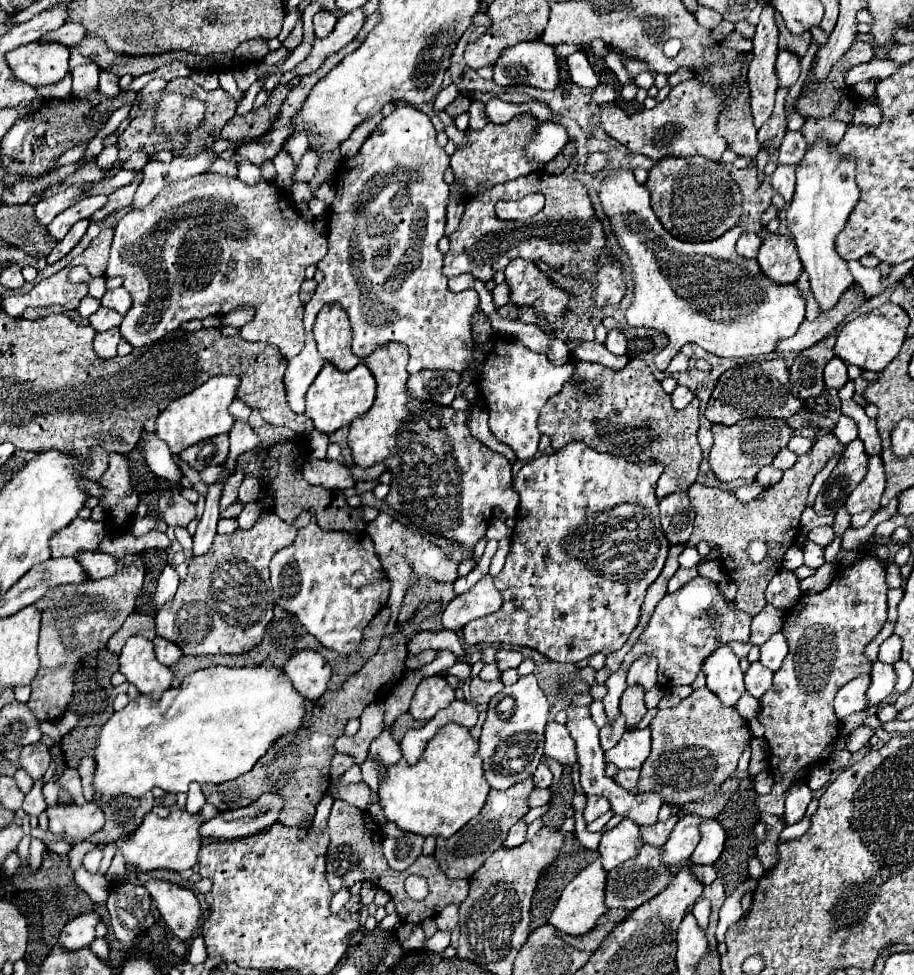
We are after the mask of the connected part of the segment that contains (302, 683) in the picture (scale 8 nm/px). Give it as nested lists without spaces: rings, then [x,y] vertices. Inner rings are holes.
[[[303,650],[295,654],[285,664],[285,674],[307,700],[317,700],[325,690],[331,678],[331,666],[313,650]]]

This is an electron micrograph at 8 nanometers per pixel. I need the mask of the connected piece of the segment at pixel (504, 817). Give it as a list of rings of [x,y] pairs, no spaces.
[[[525,778],[503,792],[491,790],[487,796],[487,802],[483,806],[483,812],[479,812],[479,816],[475,820],[471,820],[471,824],[467,824],[467,828],[463,828],[463,832],[455,832],[455,836],[451,836],[451,840],[437,838],[437,848],[435,848],[433,856],[435,856],[435,860],[439,860],[439,868],[443,868],[447,878],[469,878],[485,862],[485,858],[491,852],[501,848],[501,842],[507,836],[509,828],[529,810],[527,796],[531,790],[533,790],[533,778]]]

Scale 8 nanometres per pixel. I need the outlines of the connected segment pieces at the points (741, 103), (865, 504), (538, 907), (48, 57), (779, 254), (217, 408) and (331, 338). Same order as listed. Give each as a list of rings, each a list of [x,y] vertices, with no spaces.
[[[745,86],[743,92],[731,102],[725,104],[725,112],[719,118],[719,134],[727,138],[729,150],[739,156],[751,156],[755,160],[759,152],[757,142],[757,128],[753,126],[751,108],[749,108],[749,88]]]
[[[869,456],[869,466],[867,466],[867,474],[861,480],[861,484],[851,492],[851,496],[845,502],[847,512],[853,514],[861,514],[865,510],[879,510],[879,498],[885,490],[885,472],[883,472],[883,462],[879,456]]]
[[[573,832],[565,836],[565,856],[561,848],[557,860],[549,864],[549,868],[543,870],[543,874],[537,880],[531,904],[531,930],[547,924],[565,884],[571,882],[579,870],[583,870],[597,858],[599,852],[583,848]]]
[[[31,42],[5,54],[13,78],[31,86],[49,86],[69,72],[69,48],[63,44]]]
[[[773,234],[763,240],[757,262],[761,272],[777,284],[793,284],[801,272],[799,252],[793,240],[781,234]]]
[[[215,376],[215,378],[209,378],[203,386],[195,388],[195,392],[173,400],[157,416],[157,424],[155,424],[157,438],[167,442],[171,452],[177,456],[185,448],[189,448],[205,438],[213,438],[217,434],[229,432],[233,428],[233,422],[235,422],[233,416],[229,414],[229,404],[235,400],[237,386],[239,386],[237,376]]]
[[[325,306],[317,314],[313,334],[321,358],[337,370],[349,372],[359,364],[359,358],[351,352],[351,326],[341,306]]]

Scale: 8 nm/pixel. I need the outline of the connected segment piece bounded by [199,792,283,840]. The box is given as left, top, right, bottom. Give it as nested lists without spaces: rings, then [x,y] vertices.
[[[263,794],[259,800],[245,808],[219,812],[215,818],[205,820],[201,824],[203,838],[217,838],[217,840],[235,840],[257,834],[269,826],[273,826],[279,818],[283,808],[283,798],[279,794]]]

